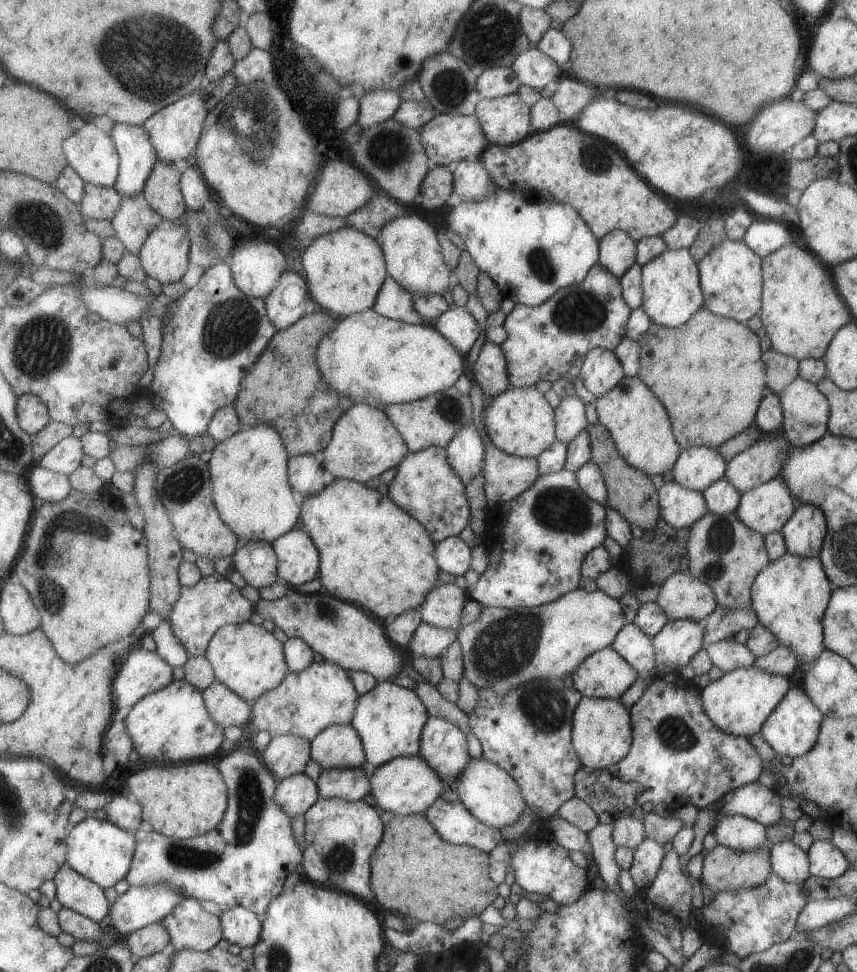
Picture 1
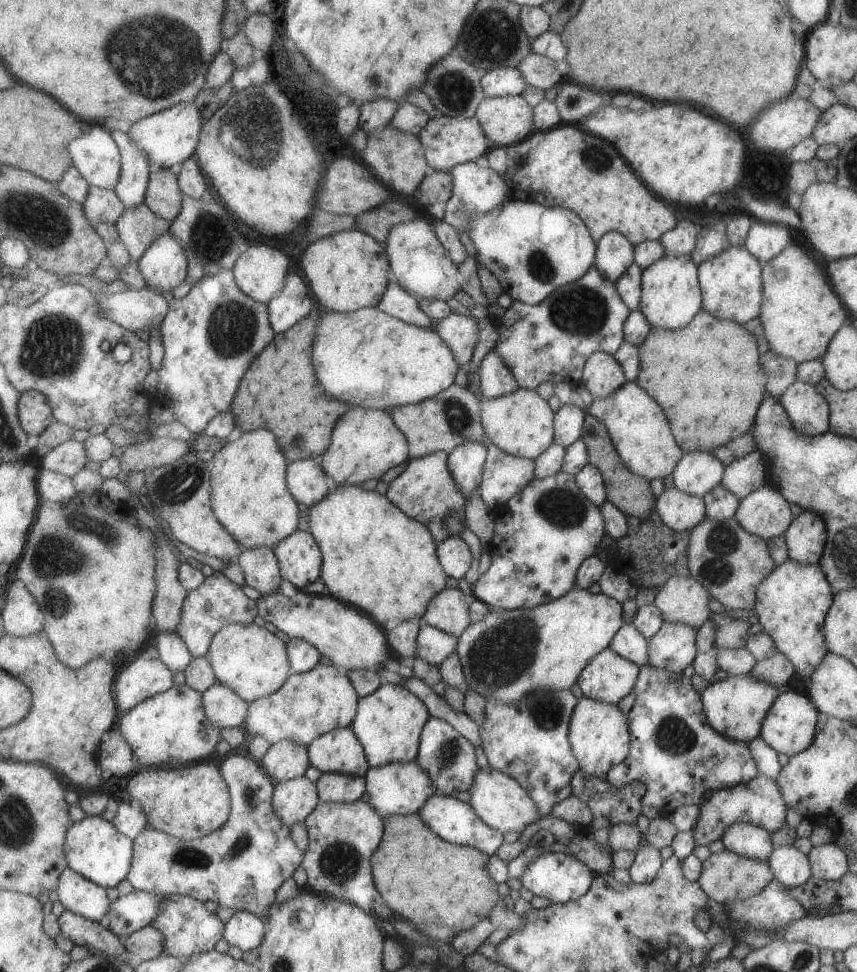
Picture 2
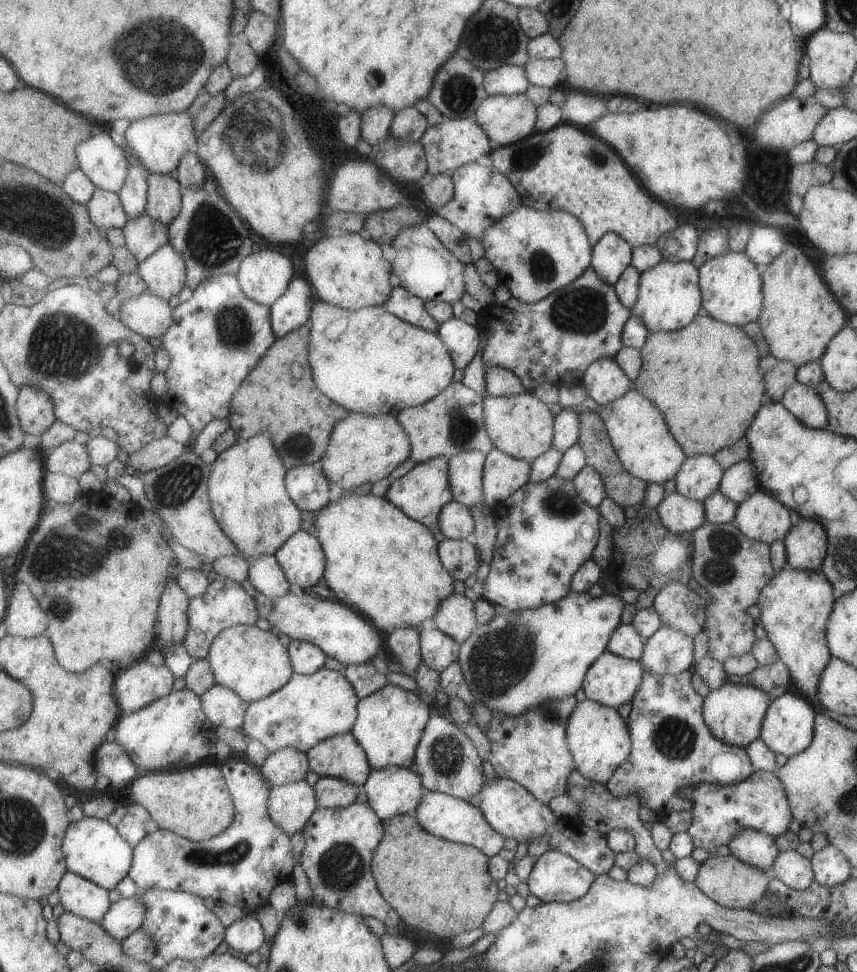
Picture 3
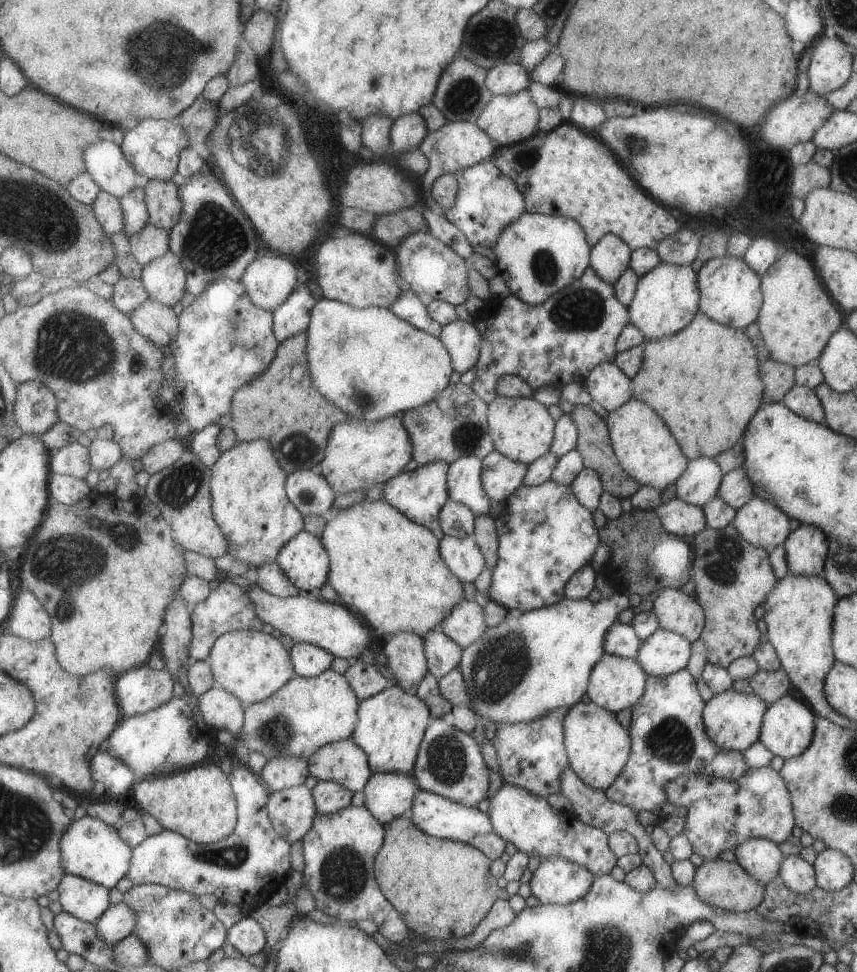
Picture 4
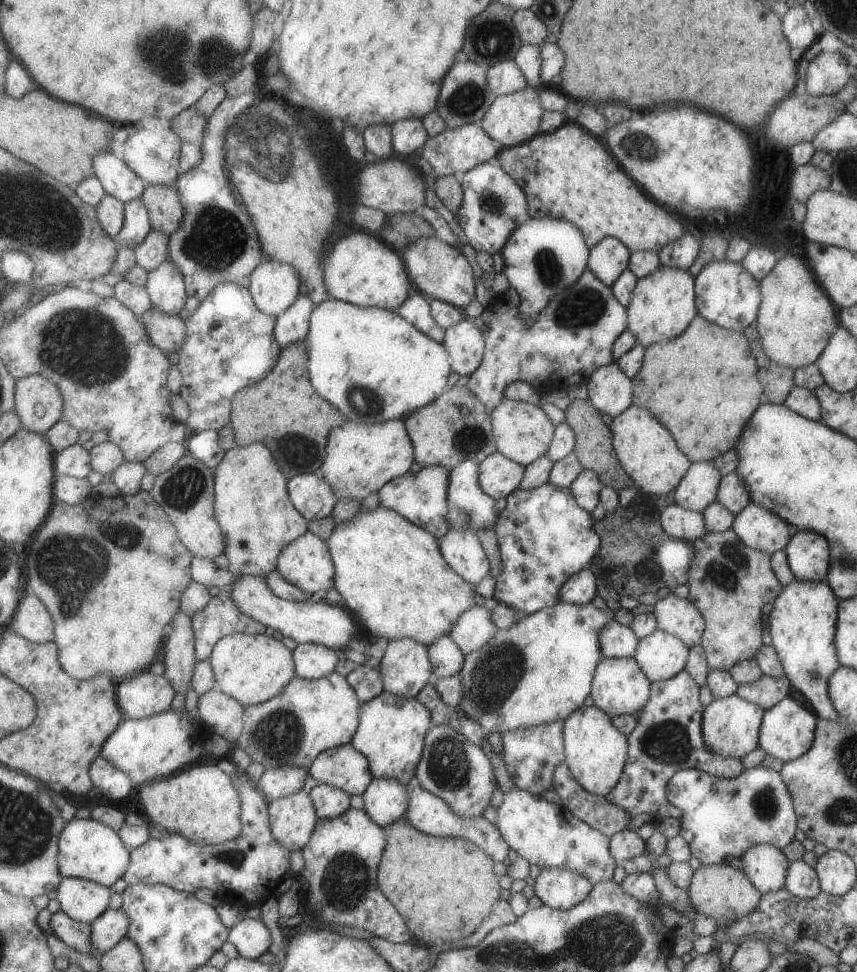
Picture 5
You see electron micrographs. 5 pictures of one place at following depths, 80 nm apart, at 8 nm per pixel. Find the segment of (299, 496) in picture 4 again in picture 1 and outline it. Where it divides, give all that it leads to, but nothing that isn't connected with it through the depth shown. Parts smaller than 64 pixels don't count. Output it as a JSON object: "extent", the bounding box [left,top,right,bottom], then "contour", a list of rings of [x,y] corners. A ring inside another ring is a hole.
{"extent":[289,454,325,497],"contour":[[[301,454],[290,458],[289,473],[293,489],[304,497],[319,494],[325,490],[325,471],[320,459],[315,454]]]}

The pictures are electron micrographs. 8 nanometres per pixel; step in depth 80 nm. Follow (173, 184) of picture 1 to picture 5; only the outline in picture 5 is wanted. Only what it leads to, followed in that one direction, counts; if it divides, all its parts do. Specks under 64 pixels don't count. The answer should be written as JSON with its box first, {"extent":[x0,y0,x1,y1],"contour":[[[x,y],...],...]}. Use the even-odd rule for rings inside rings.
{"extent":[142,184,185,236],"contour":[[[150,184],[142,199],[155,230],[171,236],[182,227],[185,209],[175,186]]]}

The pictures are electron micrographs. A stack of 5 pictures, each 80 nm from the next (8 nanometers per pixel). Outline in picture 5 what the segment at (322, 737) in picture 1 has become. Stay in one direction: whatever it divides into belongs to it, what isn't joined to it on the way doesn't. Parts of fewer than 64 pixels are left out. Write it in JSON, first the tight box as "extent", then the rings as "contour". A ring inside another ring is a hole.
{"extent":[310,742,374,796],"contour":[[[351,742],[325,750],[313,762],[310,776],[321,784],[337,786],[352,796],[363,796],[374,780],[367,756]]]}

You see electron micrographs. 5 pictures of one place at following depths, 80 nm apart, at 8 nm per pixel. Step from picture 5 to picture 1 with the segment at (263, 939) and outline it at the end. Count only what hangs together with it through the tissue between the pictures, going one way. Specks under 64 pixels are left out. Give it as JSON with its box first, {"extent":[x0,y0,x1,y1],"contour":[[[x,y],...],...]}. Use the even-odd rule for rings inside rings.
{"extent":[220,905,263,948],"contour":[[[236,905],[233,909],[222,911],[220,918],[224,939],[229,943],[236,944],[240,948],[254,948],[261,940],[263,921],[255,912]]]}

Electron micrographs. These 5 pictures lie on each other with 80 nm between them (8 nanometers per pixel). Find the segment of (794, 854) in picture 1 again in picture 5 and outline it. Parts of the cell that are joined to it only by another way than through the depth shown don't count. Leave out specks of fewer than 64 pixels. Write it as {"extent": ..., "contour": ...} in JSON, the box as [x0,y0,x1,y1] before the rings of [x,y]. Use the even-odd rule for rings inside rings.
{"extent":[784,860,820,899],"contour":[[[802,860],[787,862],[784,888],[799,899],[814,898],[820,892],[814,868],[807,866]]]}

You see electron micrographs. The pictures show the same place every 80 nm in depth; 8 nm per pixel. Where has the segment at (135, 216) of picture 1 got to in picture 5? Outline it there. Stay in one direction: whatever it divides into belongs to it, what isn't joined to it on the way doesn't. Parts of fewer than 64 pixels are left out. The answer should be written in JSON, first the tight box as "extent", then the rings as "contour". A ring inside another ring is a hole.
{"extent":[134,229,170,272],"contour":[[[153,229],[151,234],[134,250],[138,264],[151,272],[169,260],[170,236]]]}

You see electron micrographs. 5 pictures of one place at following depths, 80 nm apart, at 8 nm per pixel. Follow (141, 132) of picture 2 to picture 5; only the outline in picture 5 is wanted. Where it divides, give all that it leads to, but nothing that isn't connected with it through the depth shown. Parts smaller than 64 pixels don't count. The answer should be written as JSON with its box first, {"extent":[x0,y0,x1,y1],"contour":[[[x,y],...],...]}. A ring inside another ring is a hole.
{"extent":[123,116,184,186],"contour":[[[145,116],[132,127],[129,138],[123,142],[123,159],[142,179],[151,185],[175,186],[182,175],[180,165],[184,140],[171,128],[171,121],[155,116]]]}

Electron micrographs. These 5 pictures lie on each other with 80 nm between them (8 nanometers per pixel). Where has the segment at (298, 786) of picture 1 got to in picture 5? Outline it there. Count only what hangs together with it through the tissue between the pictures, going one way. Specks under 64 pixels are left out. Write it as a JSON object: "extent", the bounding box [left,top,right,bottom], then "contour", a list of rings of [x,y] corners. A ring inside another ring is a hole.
{"extent":[270,790,317,852],"contour":[[[299,790],[270,803],[272,832],[277,842],[289,852],[304,850],[317,827],[317,810],[311,794]]]}

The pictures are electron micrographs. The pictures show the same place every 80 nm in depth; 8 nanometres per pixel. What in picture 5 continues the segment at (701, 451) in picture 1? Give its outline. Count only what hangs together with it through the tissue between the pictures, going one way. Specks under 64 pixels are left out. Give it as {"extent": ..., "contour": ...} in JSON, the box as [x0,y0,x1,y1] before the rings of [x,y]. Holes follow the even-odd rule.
{"extent":[674,462,720,513],"contour":[[[712,462],[691,463],[674,488],[674,503],[683,510],[702,513],[706,506],[716,501],[720,478]]]}

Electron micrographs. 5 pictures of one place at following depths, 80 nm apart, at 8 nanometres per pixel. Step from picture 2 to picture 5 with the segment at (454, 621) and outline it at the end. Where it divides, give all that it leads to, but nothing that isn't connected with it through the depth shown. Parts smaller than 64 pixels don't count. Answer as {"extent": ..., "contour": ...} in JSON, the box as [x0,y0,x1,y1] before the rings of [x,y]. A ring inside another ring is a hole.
{"extent":[449,605,497,655],"contour":[[[475,605],[458,618],[449,636],[467,655],[471,650],[481,649],[481,646],[493,638],[497,629],[490,611],[483,606]]]}

